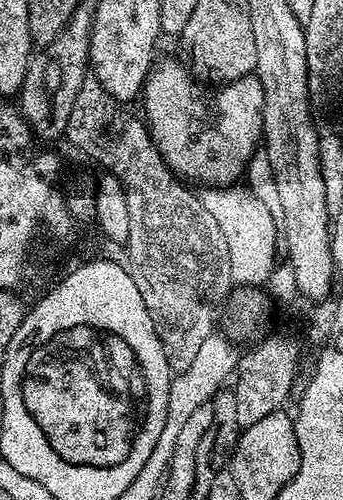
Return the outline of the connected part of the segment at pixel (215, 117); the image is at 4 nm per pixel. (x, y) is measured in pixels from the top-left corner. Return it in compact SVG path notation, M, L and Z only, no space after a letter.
M169 61L165 69L154 67L149 70L143 86L143 121L148 126L154 147L178 178L189 183L202 181L201 185L205 187L232 186L238 180L236 177L240 178L246 172L246 165L258 152L263 141L265 96L261 82L256 76L250 75L220 87L210 87L198 80L186 66L185 69L177 61Z

